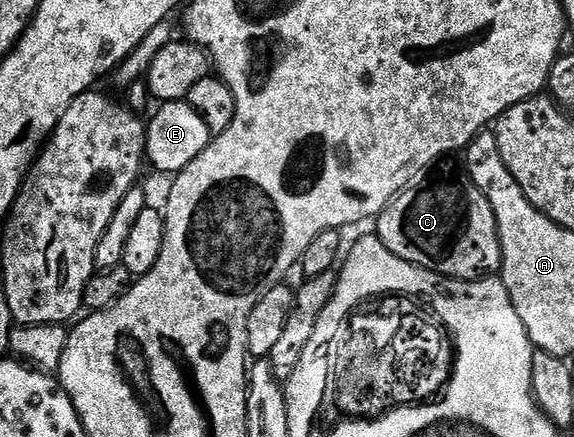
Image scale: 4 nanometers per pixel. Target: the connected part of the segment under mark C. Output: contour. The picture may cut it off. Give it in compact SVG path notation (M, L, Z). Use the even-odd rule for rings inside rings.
M438 165L428 176L422 177L416 184L402 190L381 211L375 222L377 237L395 256L416 266L422 266L424 270L441 274L444 278L476 280L496 275L501 269L501 245L495 212L491 212L487 196L483 196L483 192L475 188L464 165L440 166Z

